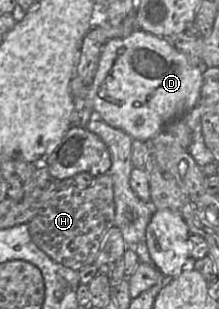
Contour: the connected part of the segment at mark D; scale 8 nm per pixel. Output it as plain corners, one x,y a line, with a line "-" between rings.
140,29
102,46
89,99
99,120
120,129
133,139
147,141
166,125
183,117
199,102
203,70
192,65
169,39

